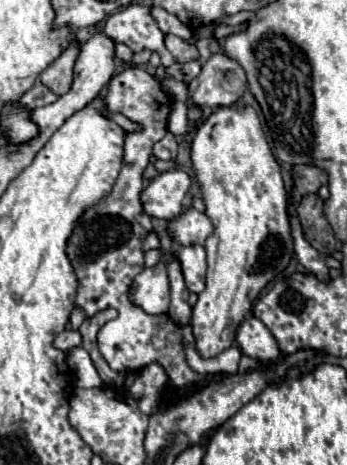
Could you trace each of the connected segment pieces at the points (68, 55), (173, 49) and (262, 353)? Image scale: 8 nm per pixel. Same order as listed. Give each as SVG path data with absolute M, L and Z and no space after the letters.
M72 41L56 61L52 61L52 65L48 65L44 71L42 71L42 83L48 85L54 93L58 95L64 95L70 85L72 85L72 79L74 79L74 61L80 53L80 41Z
M166 35L166 47L168 47L168 51L174 55L174 59L178 63L186 63L186 61L192 61L192 59L198 57L198 49L194 45L184 43L176 35Z
M248 313L240 323L236 331L236 343L244 355L260 361L276 361L280 357L276 339L268 331L268 327L252 313Z

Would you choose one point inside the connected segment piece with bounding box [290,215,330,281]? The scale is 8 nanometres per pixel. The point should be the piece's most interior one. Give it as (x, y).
(305, 253)

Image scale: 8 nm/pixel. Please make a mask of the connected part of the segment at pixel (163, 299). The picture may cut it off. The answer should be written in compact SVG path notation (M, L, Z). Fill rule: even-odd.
M160 261L152 269L144 269L134 279L130 287L130 301L150 315L168 313L170 289L168 289L168 275L164 261Z

